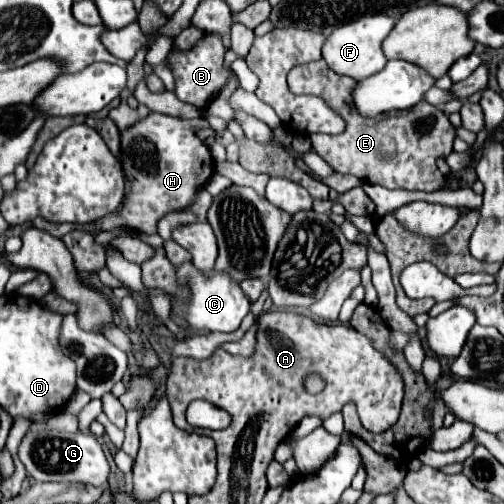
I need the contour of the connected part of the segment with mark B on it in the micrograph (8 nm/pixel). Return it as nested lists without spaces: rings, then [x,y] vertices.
[[[206,33],[188,51],[176,51],[172,47],[172,51],[168,55],[168,61],[170,61],[170,69],[172,69],[172,75],[174,75],[174,83],[176,83],[174,95],[180,101],[190,103],[190,105],[194,105],[198,109],[204,109],[214,99],[218,99],[222,89],[228,85],[230,77],[234,75],[234,71],[224,65],[224,53],[226,53],[226,47],[222,45],[222,39],[220,39],[218,33]]]

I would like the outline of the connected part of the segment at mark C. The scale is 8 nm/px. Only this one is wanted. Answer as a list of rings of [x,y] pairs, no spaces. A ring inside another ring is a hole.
[[[192,263],[180,265],[176,269],[176,275],[178,275],[178,281],[182,285],[190,285],[192,301],[186,305],[178,297],[174,297],[172,299],[172,309],[174,309],[174,313],[182,315],[184,321],[188,321],[190,327],[210,329],[210,331],[224,331],[224,333],[232,333],[240,327],[242,319],[250,311],[250,301],[242,293],[240,285],[230,279],[230,275],[216,273],[216,271],[214,273],[204,273],[204,271],[198,271]],[[186,277],[190,277],[190,281],[186,281]]]

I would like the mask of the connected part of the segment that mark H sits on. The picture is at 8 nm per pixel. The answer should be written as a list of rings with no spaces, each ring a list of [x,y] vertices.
[[[150,113],[130,129],[122,131],[122,167],[128,179],[132,179],[132,193],[120,213],[110,213],[98,223],[70,225],[70,223],[48,223],[36,219],[32,225],[54,237],[66,235],[70,229],[100,229],[108,231],[114,227],[132,227],[144,235],[156,235],[158,221],[172,211],[184,211],[194,203],[198,189],[212,177],[212,153],[210,147],[196,135],[198,127],[208,125],[206,119],[180,119],[162,113]]]

